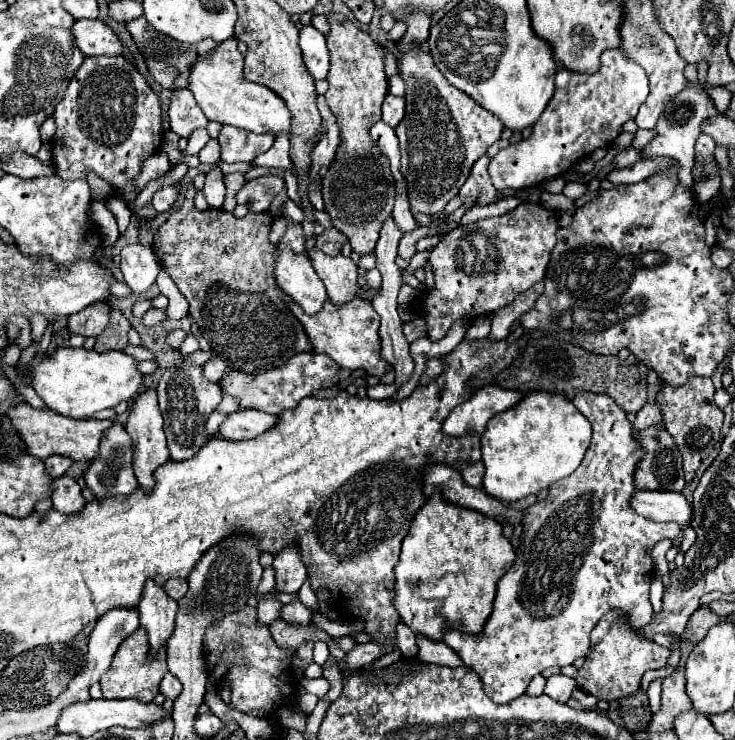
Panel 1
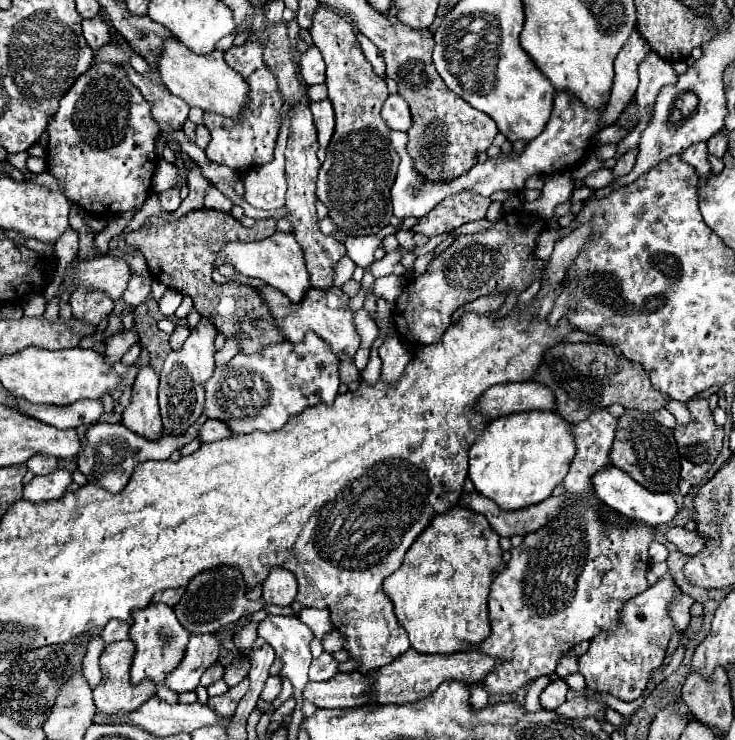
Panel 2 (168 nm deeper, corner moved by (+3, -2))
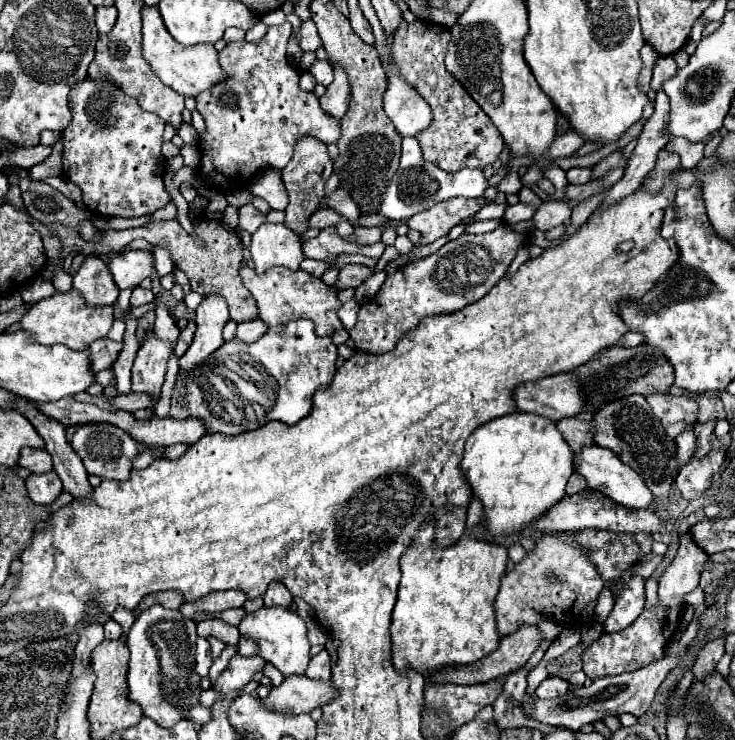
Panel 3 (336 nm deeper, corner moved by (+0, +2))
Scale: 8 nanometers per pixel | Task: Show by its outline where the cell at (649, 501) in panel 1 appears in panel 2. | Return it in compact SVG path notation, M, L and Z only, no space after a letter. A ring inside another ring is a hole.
M609 466L607 470L601 470L593 476L593 490L595 490L597 498L603 500L603 504L607 504L609 508L615 508L615 512L623 512L623 516L627 516L629 520L639 520L639 522L645 522L653 528L669 524L677 514L677 504L671 494L649 492L615 466Z

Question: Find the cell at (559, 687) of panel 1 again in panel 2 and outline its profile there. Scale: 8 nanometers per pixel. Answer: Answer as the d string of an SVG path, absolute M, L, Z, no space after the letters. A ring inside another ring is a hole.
M561 678L553 680L553 682L543 690L543 694L541 694L541 706L543 706L543 708L549 708L549 710L559 708L559 704L565 702L567 692L569 692L569 686L567 686L565 680L561 680Z

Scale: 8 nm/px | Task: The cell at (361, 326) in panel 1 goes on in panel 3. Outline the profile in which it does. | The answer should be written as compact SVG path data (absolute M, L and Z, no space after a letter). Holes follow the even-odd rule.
M248 266L240 268L240 276L244 280L244 286L252 292L256 300L258 316L268 326L280 326L280 324L288 324L290 320L308 318L314 322L314 332L318 336L332 336L334 332L342 330L342 322L336 316L336 310L340 308L338 294L334 288L326 286L320 278L314 278L302 270L292 272L288 268L272 268L270 272L256 274Z

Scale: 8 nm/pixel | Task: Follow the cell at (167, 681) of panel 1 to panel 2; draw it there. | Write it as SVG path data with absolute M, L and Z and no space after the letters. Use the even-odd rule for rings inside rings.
M201 634L201 636L191 636L187 652L179 668L175 672L167 674L167 688L173 692L189 692L195 690L199 684L201 674L219 660L219 640L215 634Z

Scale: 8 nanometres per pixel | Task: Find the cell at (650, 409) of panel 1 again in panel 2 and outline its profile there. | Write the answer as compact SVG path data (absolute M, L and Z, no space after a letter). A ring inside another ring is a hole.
M665 408L655 410L655 412L649 412L649 414L655 418L655 422L659 422L659 424L663 424L663 426L667 426L667 428L673 428L673 426L675 426L673 414L671 414L669 410L665 410Z

